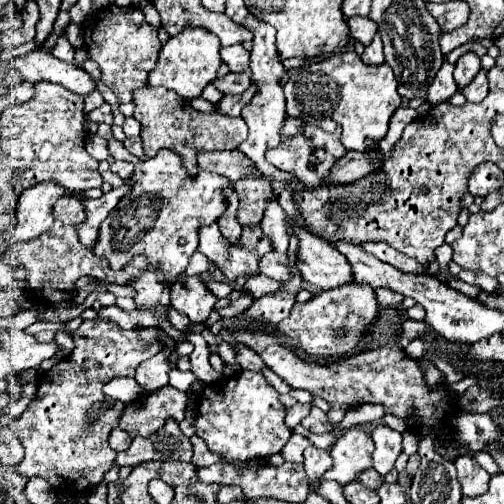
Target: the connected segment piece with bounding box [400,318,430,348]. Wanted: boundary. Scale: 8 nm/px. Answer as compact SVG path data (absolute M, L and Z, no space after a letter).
M406 320L402 324L402 334L400 334L400 348L406 348L410 340L414 340L416 336L422 336L430 326L424 320Z

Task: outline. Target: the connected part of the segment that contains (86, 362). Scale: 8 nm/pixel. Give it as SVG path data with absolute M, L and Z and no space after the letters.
M100 318L84 320L72 338L76 344L74 352L52 370L40 374L36 408L28 408L12 424L12 434L20 438L26 454L18 466L10 467L26 478L44 476L56 490L84 492L94 488L104 472L112 468L116 450L110 448L108 436L118 426L118 418L126 408L124 402L102 392L104 384L116 376L134 376L136 366L158 354L164 342L158 342L152 328L150 344L146 344L140 340L140 330L122 330L114 322Z

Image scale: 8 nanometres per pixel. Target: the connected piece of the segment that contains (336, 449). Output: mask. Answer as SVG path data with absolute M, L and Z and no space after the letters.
M362 428L346 430L330 448L334 466L322 478L336 480L342 486L356 480L360 472L372 468L372 458L370 458L372 450L374 442Z

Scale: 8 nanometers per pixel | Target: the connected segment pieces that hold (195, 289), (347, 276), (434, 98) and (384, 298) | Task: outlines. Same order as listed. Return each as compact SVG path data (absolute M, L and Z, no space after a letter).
M200 276L178 278L170 292L172 308L186 314L192 324L202 324L208 320L212 306L216 304L216 296L204 286Z
M296 228L296 236L300 238L298 270L310 286L332 290L356 282L356 278L352 278L352 266L348 266L344 254L308 230Z
M444 62L442 68L438 70L434 82L428 88L428 96L426 96L426 100L432 106L448 102L458 92L458 86L456 86L456 80L454 80L452 72L454 72L454 64L450 64L450 62Z
M378 288L378 290L376 290L376 300L378 300L378 304L380 304L382 308L386 308L386 306L398 306L398 304L402 304L404 296L402 296L402 294L396 294L396 292L390 290L390 288Z

